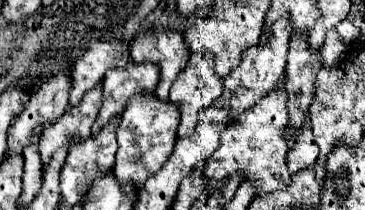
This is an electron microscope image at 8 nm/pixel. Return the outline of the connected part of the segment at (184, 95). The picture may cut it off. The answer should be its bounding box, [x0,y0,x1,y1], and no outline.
[170,53,222,137]

